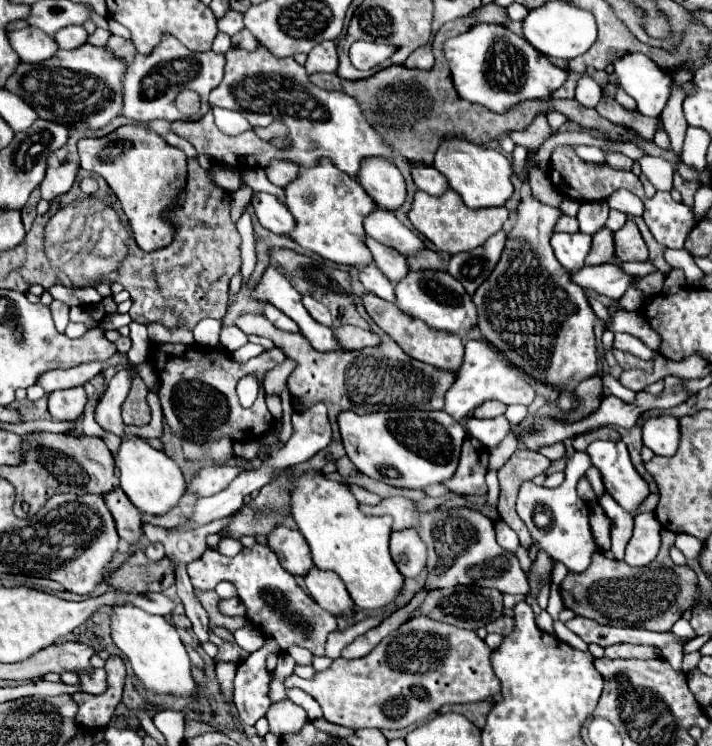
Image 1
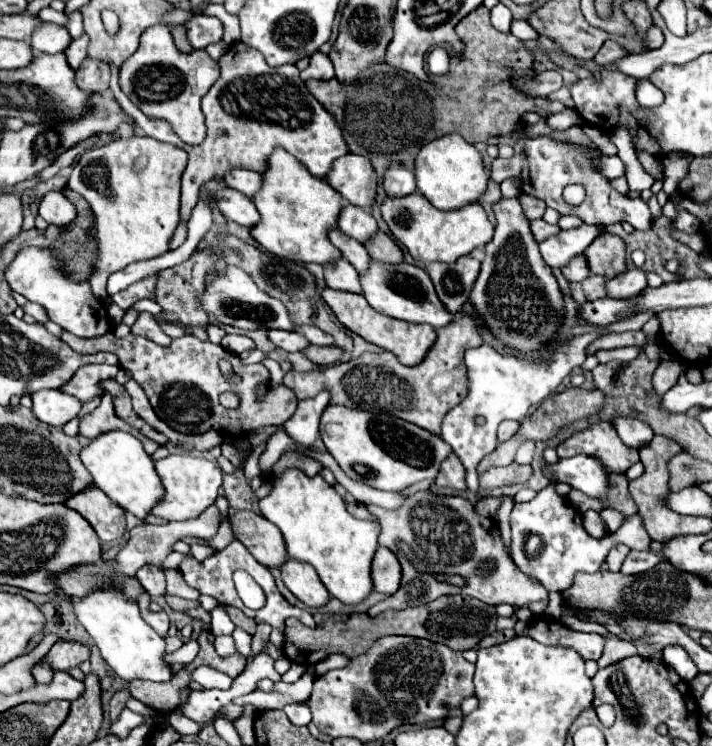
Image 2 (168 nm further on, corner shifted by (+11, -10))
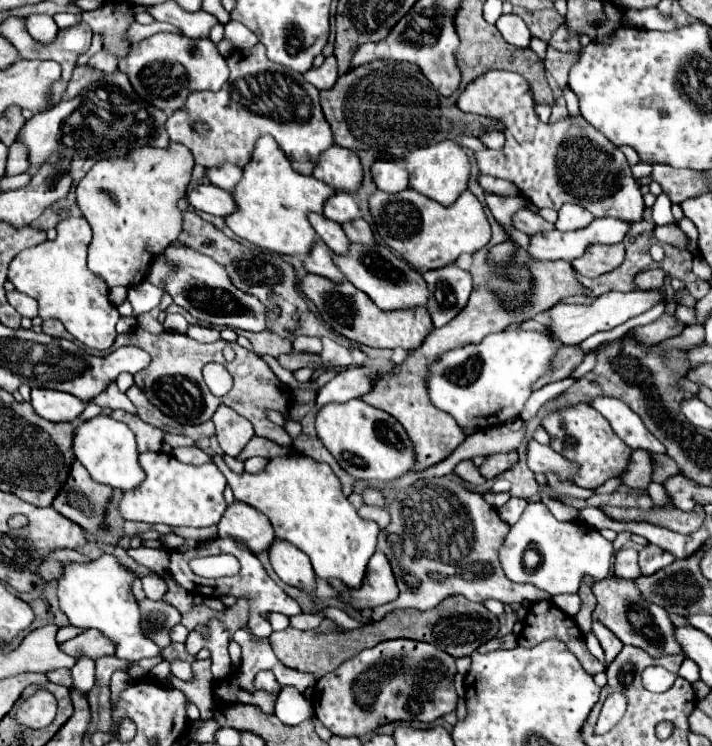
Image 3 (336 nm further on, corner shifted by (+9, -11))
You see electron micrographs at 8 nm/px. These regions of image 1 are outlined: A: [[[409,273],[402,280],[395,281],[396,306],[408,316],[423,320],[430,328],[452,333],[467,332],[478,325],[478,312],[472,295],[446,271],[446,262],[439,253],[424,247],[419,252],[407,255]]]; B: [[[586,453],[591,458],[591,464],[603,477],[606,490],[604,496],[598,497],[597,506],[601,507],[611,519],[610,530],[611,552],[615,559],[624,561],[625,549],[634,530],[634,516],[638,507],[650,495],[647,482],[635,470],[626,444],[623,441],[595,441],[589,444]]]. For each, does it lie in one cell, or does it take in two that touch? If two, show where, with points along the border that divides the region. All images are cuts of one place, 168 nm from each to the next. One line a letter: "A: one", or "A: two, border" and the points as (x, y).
A: two, border (410, 269), (438, 268), (445, 271)
B: two, border (606, 493), (620, 505), (633, 516)

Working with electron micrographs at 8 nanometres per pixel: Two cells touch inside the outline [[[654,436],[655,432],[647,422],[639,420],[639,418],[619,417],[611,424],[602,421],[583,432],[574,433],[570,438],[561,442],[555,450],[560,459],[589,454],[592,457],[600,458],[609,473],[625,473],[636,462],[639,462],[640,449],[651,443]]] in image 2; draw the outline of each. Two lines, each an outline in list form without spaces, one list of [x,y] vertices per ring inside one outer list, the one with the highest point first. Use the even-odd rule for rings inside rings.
[[[619,417],[613,421],[613,425],[622,442],[637,451],[651,443],[655,436],[648,423],[639,418]]]
[[[597,423],[583,432],[574,433],[555,448],[560,459],[580,454],[600,458],[609,473],[625,473],[639,462],[639,451],[622,442],[613,423]]]

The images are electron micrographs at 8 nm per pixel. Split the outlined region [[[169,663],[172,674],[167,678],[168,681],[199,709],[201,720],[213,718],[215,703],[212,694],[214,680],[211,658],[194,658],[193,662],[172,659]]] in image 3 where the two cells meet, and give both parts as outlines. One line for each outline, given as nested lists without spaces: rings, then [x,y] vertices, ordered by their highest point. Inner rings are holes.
[[[194,658],[191,662],[192,680],[182,680],[174,675],[168,677],[168,681],[174,688],[182,691],[200,712],[201,720],[213,718],[215,703],[213,701],[213,675],[211,672],[211,658],[199,660]]]
[[[172,659],[170,663],[171,675],[178,677],[182,680],[192,680],[193,674],[191,669],[191,662],[181,659]]]

